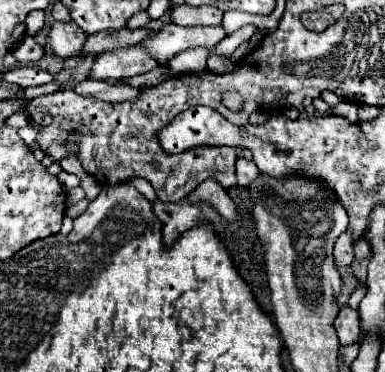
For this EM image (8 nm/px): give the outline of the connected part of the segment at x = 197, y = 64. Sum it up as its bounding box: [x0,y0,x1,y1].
[167,48,209,74]

